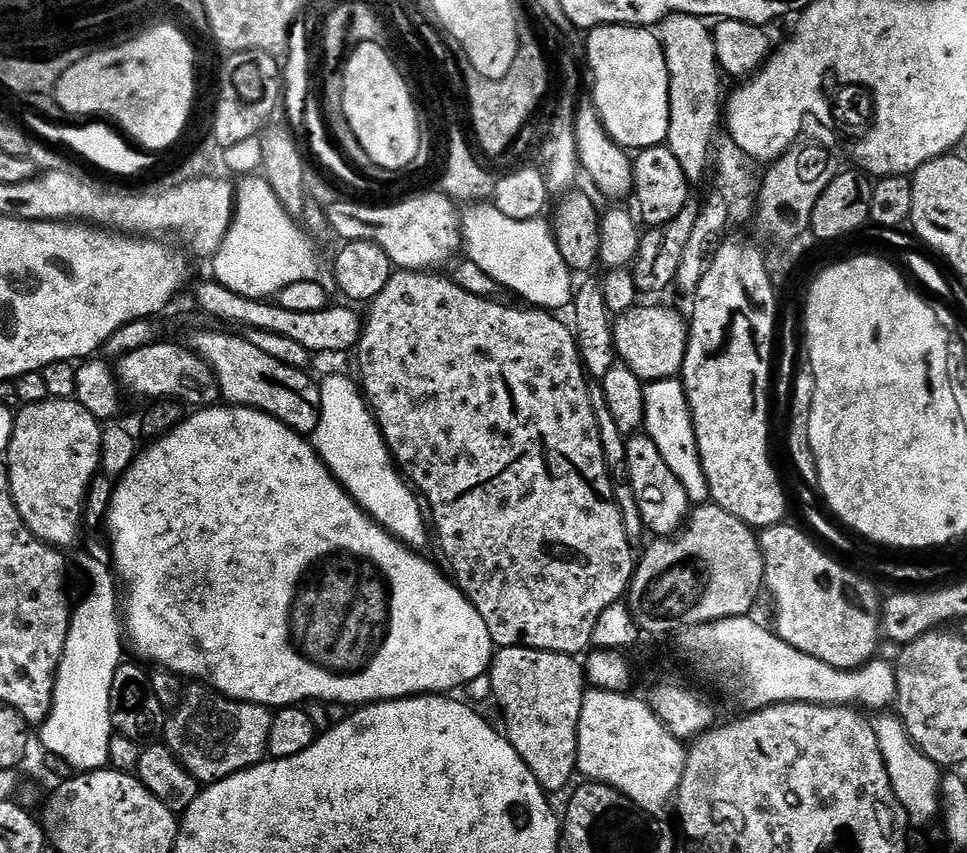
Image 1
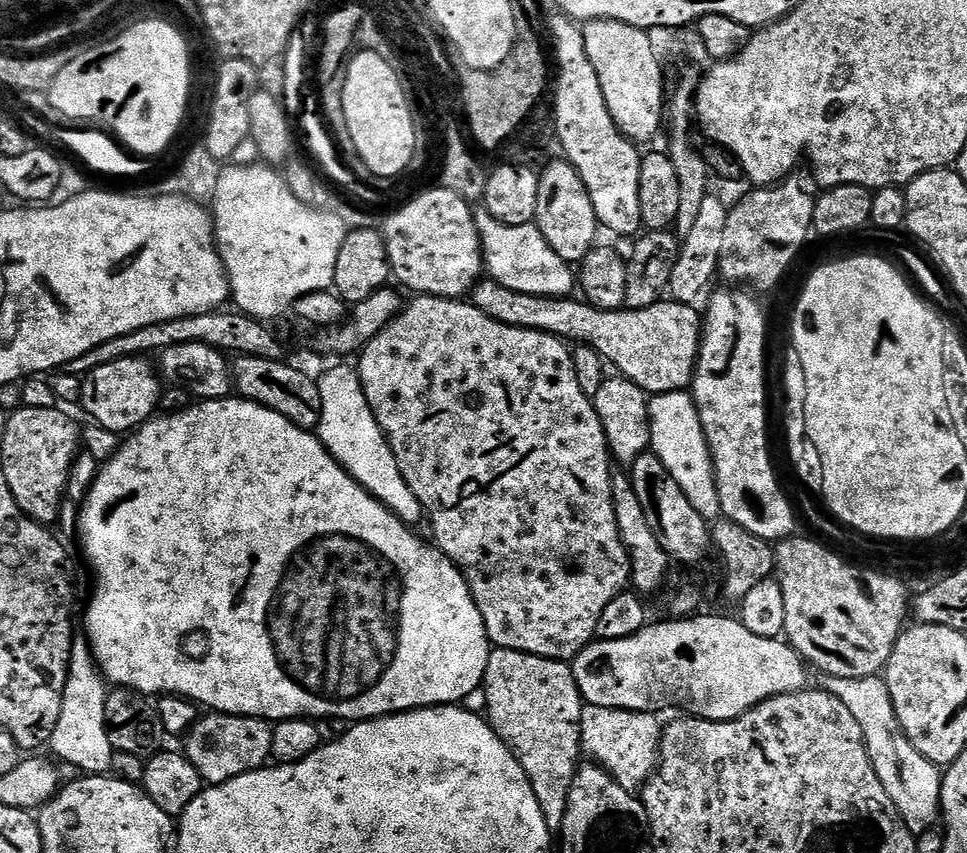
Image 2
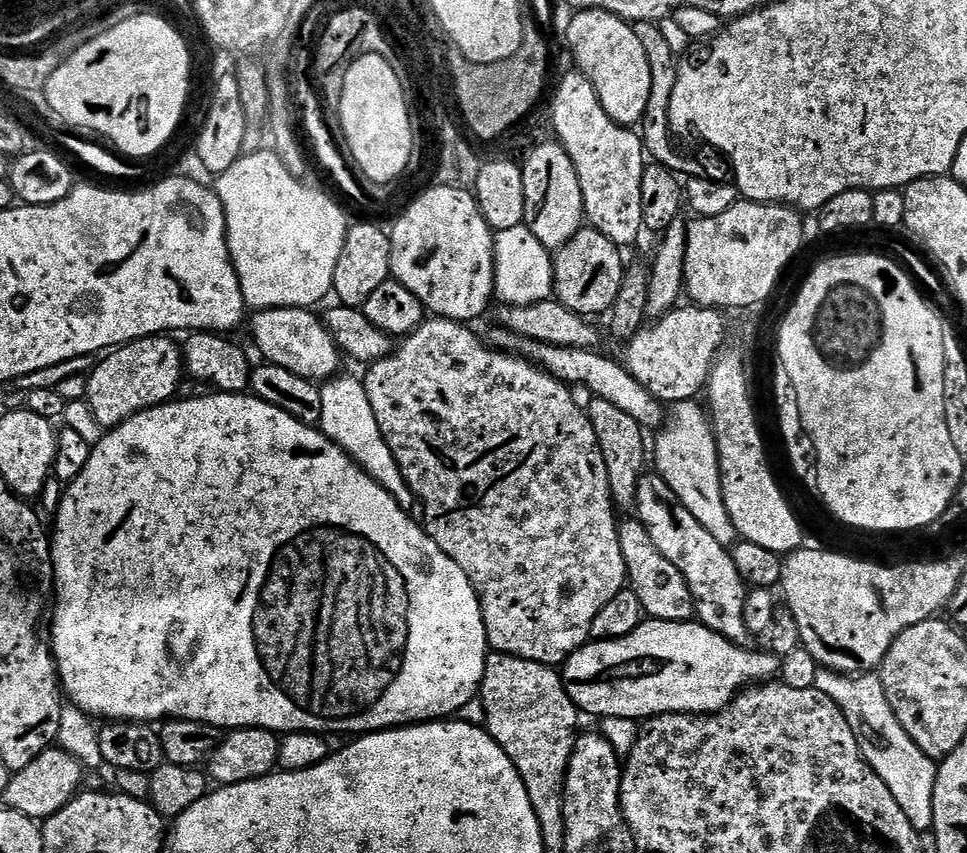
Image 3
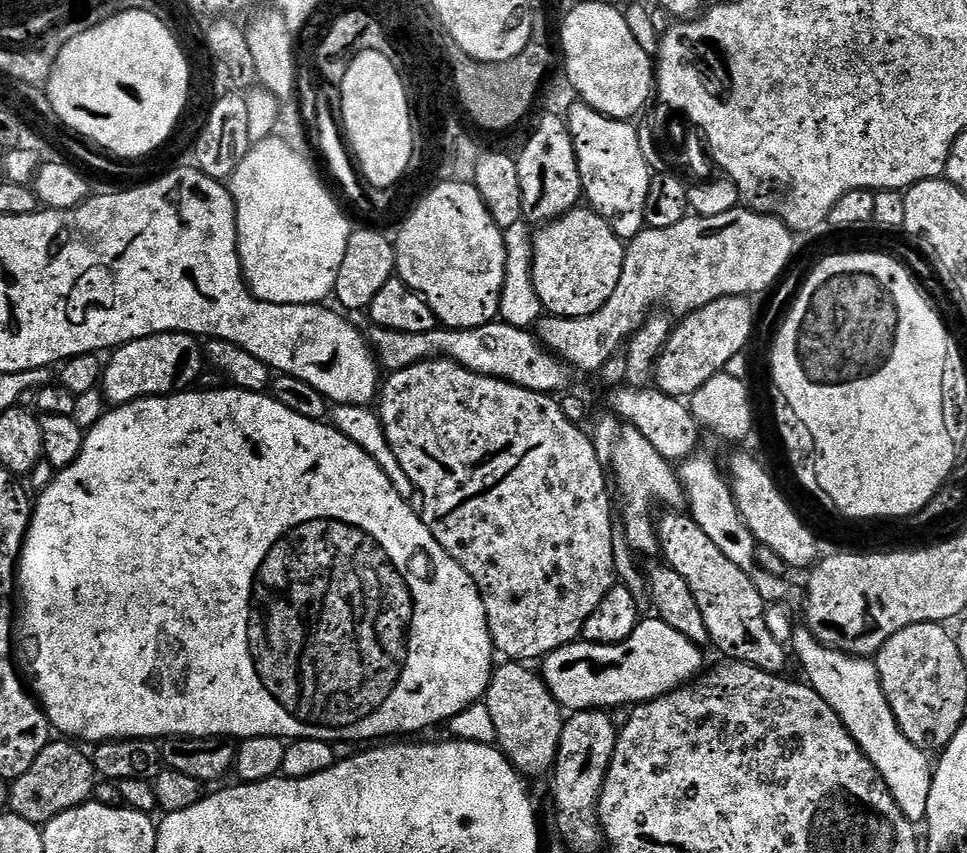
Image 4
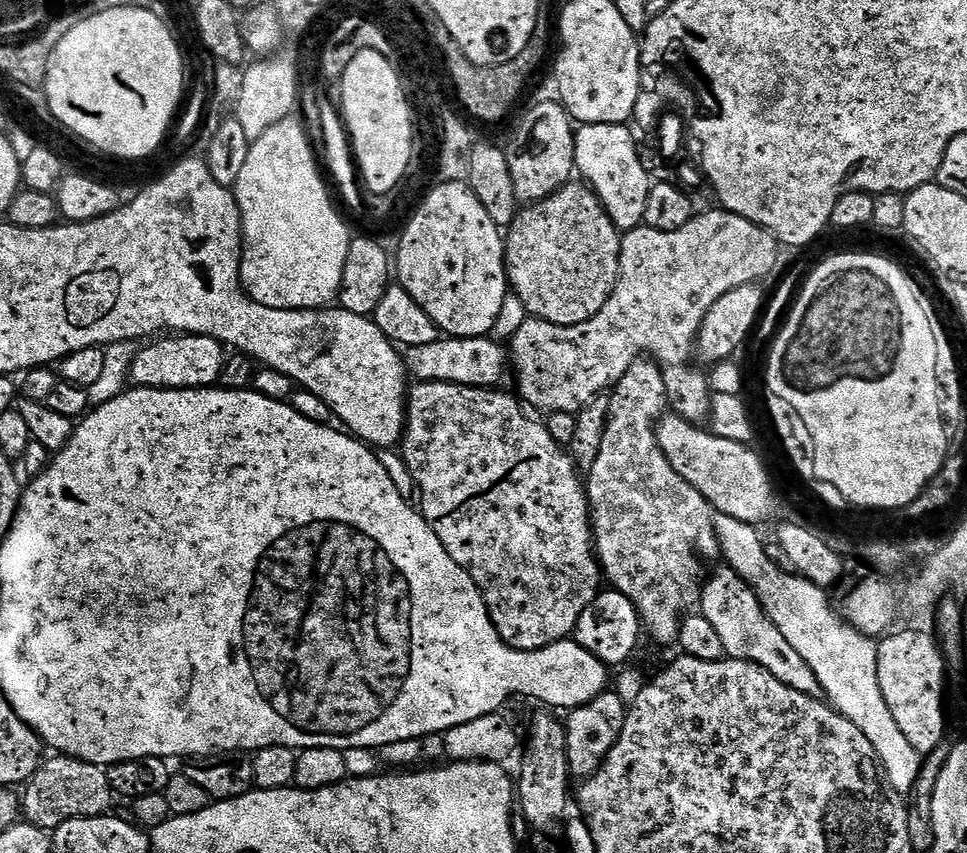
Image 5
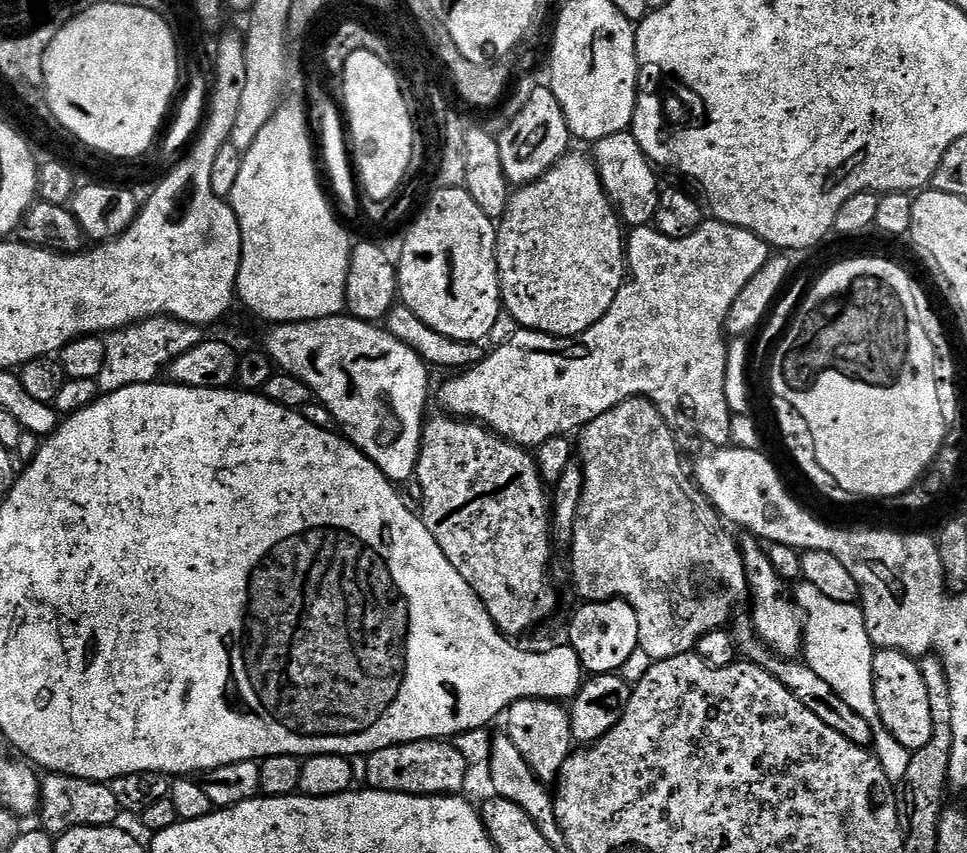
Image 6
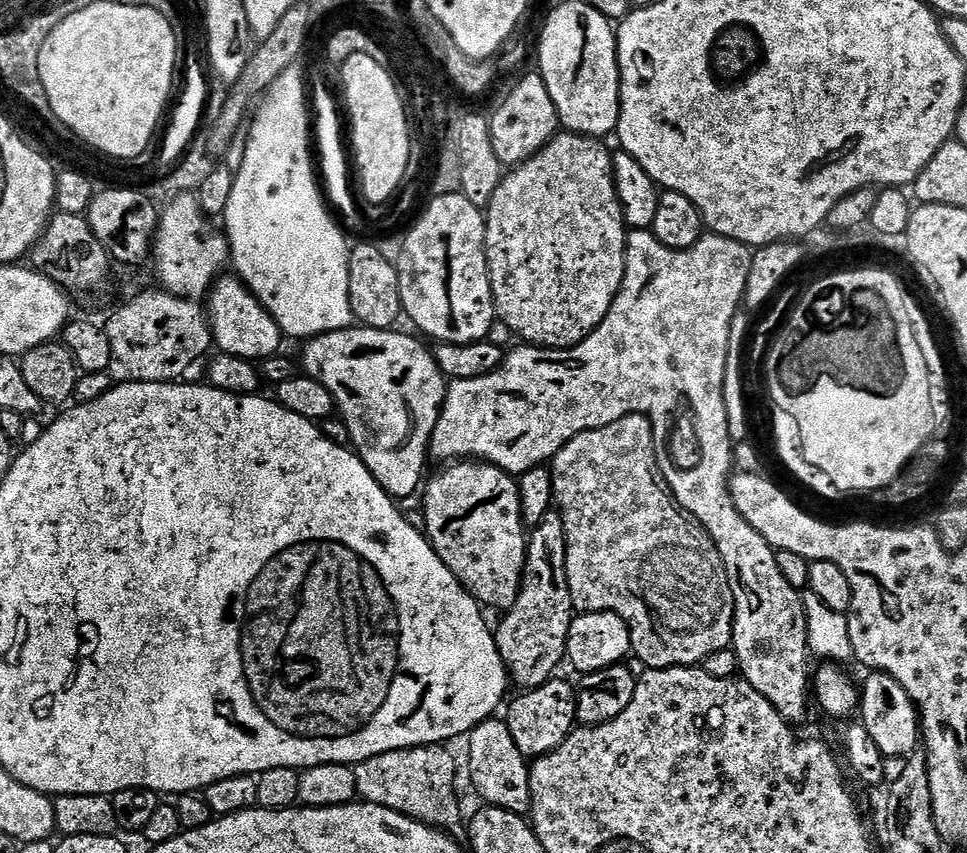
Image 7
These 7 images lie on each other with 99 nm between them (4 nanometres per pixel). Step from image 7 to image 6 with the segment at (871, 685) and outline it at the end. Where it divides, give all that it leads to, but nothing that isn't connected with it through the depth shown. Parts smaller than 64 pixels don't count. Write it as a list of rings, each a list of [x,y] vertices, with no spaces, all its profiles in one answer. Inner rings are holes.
[[[889,648],[877,651],[872,658],[874,702],[878,708],[879,727],[902,742],[909,752],[918,751],[934,734],[934,718],[930,712],[930,694],[926,694],[926,682],[920,673],[921,665],[904,652]]]

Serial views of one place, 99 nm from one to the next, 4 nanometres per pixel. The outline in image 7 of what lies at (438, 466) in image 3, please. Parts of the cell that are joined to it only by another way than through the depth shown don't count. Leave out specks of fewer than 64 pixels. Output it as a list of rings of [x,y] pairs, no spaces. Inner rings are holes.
[[[471,458],[441,468],[422,492],[423,531],[428,543],[481,605],[499,610],[512,608],[528,560],[529,537],[517,477],[497,464]]]

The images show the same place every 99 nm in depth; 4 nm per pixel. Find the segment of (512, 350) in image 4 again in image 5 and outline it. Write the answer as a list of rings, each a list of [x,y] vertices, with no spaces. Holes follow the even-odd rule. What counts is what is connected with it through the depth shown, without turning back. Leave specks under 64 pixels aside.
[[[462,336],[441,338],[430,342],[430,346],[414,346],[403,349],[407,375],[416,382],[446,382],[471,388],[495,389],[496,384],[510,368],[510,356],[505,345],[488,336]]]

